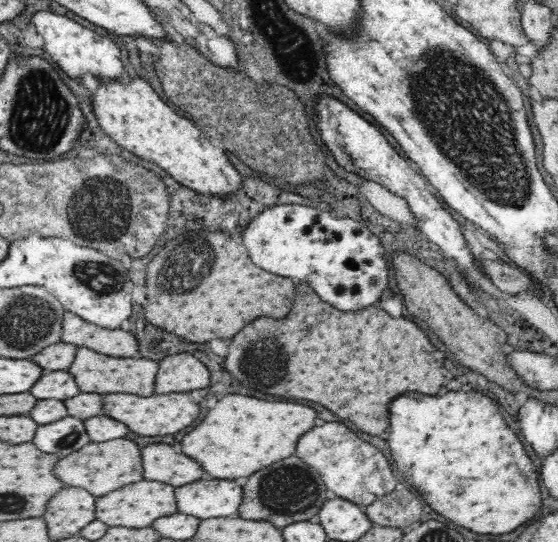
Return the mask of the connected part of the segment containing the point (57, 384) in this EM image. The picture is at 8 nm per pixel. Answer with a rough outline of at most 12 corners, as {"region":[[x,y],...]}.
{"region":[[63,370],[45,374],[31,390],[39,400],[67,400],[81,390]]}

